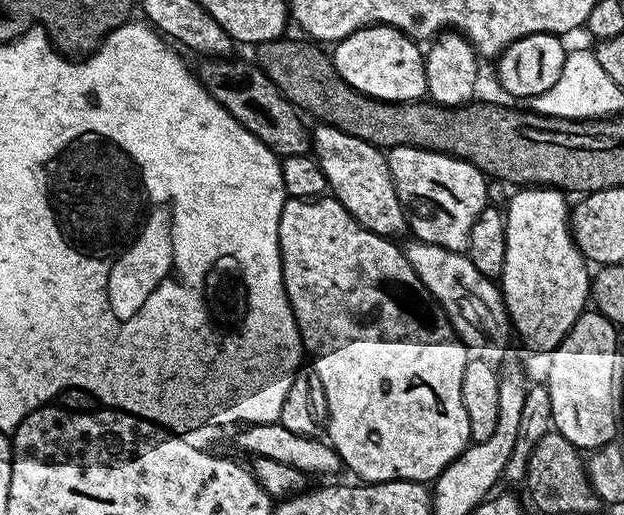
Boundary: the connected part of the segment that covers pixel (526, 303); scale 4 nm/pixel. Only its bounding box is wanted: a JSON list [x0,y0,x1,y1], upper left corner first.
[501,187,593,355]

